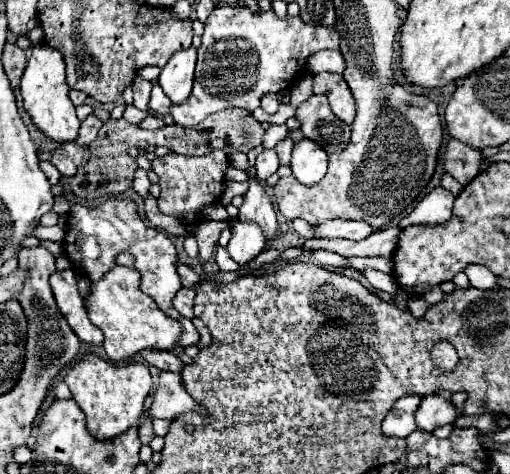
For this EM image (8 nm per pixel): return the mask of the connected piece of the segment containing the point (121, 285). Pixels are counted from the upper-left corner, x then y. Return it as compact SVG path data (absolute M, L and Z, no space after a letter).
M114 267L100 281L92 283L86 309L90 321L104 333L104 351L112 363L124 363L144 349L174 351L184 333L180 321L166 317L152 297L140 291L140 273L134 267Z

